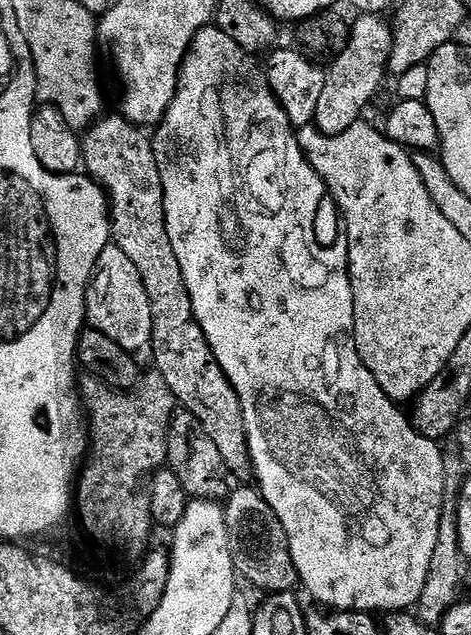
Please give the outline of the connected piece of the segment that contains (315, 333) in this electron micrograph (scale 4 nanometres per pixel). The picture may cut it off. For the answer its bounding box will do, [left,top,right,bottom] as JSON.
[153,26,447,614]

